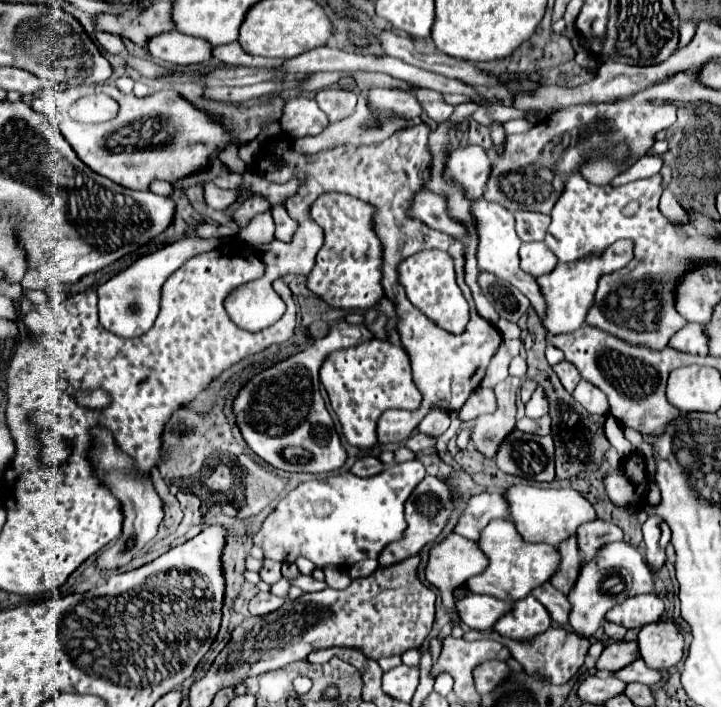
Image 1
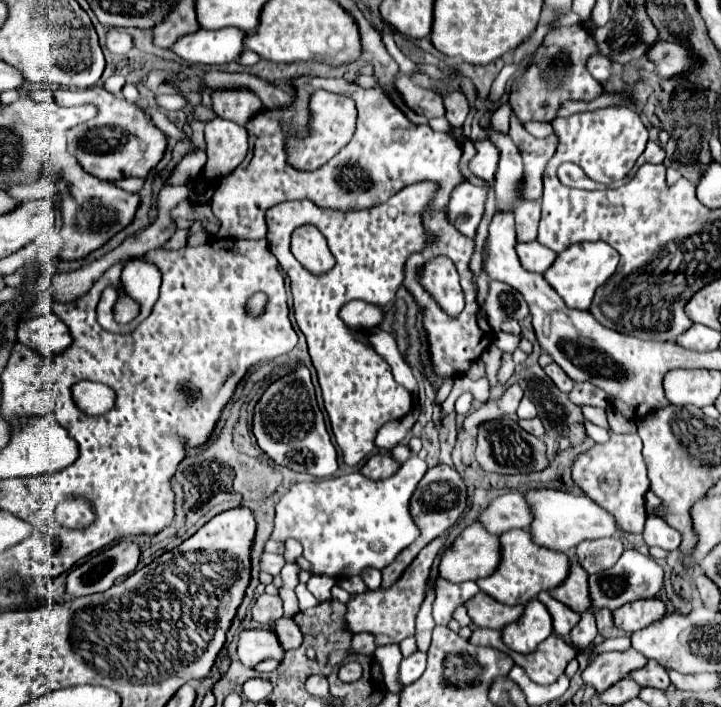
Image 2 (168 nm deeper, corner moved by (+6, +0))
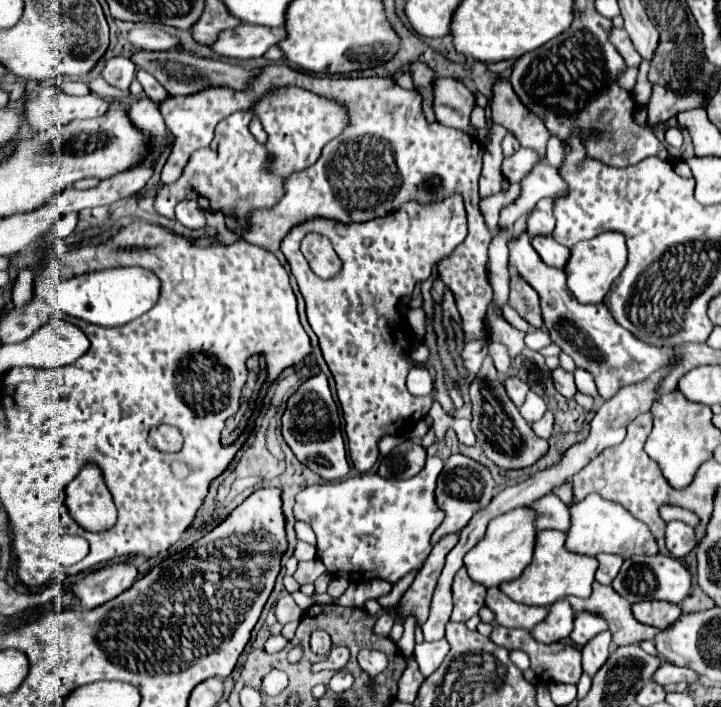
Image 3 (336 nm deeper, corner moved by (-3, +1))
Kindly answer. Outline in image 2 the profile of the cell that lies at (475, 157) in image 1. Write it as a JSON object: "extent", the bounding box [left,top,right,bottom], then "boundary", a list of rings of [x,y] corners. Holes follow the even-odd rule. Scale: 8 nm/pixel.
{"extent":[469,141,499,183],"boundary":[[[479,141],[479,143],[475,143],[475,149],[477,149],[477,153],[469,161],[469,169],[479,179],[491,183],[493,177],[495,177],[497,161],[499,161],[499,151],[495,149],[495,145],[491,141]]]}

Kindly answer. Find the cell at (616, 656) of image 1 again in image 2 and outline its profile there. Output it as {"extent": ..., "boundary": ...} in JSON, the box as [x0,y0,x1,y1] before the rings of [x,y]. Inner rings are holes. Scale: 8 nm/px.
{"extent":[583,649,647,691],"boundary":[[[635,649],[599,653],[585,667],[583,681],[585,683],[591,683],[597,691],[603,691],[609,685],[617,683],[619,679],[627,677],[629,671],[639,669],[645,663],[647,663],[647,659],[641,653],[637,653]]]}

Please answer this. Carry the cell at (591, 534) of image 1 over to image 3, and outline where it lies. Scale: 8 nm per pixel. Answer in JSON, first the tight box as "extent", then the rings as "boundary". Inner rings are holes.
{"extent":[596,554,624,586],"boundary":[[[600,554],[596,558],[600,562],[600,566],[596,570],[596,582],[604,584],[604,586],[610,586],[624,560],[620,556],[614,556],[614,554]]]}

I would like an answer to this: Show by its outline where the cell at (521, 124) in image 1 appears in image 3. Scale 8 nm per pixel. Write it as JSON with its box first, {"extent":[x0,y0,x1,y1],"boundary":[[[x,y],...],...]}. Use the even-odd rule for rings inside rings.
{"extent":[546,136,564,168],"boundary":[[[550,136],[548,143],[547,143],[547,153],[546,153],[547,161],[546,164],[550,164],[555,168],[559,168],[563,158],[564,158],[564,147],[563,143],[556,138],[555,136]]]}

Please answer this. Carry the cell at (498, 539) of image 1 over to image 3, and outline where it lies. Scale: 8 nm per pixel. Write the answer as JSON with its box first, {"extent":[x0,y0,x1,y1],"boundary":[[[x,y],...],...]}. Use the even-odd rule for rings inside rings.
{"extent":[500,530,598,606],"boundary":[[[560,530],[538,532],[532,564],[524,570],[520,578],[512,582],[504,582],[500,590],[506,592],[514,602],[528,604],[528,606],[552,606],[554,602],[566,596],[588,598],[592,592],[592,582],[594,582],[594,574],[598,568],[598,560],[592,556],[580,556],[580,554],[568,552],[564,548],[564,542],[566,542],[566,532],[560,532]]]}

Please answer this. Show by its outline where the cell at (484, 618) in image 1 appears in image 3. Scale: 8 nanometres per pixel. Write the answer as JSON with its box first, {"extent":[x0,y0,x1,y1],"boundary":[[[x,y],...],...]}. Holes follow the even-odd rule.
{"extent":[486,588,548,630],"boundary":[[[488,588],[486,606],[496,614],[496,624],[506,626],[506,628],[532,630],[548,614],[548,608],[526,606],[526,604],[518,604],[510,600],[500,588]]]}

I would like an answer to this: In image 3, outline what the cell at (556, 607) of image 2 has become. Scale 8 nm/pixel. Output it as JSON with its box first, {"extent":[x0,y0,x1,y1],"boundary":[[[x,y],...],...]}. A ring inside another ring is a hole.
{"extent":[570,612,608,646],"boundary":[[[582,612],[582,614],[576,614],[574,632],[570,634],[570,638],[574,644],[584,646],[588,644],[588,640],[592,640],[592,636],[598,636],[604,630],[608,630],[608,624],[604,618],[590,612]]]}

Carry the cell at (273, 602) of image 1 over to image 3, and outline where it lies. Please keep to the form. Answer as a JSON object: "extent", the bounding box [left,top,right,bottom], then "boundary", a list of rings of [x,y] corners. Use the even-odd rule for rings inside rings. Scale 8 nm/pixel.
{"extent":[276,594,304,624],"boundary":[[[290,594],[280,598],[278,604],[276,604],[276,618],[278,618],[280,624],[288,624],[292,620],[300,620],[302,614],[304,612],[298,608],[298,604],[294,602],[294,598]]]}

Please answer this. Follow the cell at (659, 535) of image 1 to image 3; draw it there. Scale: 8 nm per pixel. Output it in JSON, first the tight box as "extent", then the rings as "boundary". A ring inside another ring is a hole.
{"extent":[666,522,696,558],"boundary":[[[670,522],[666,526],[666,548],[674,556],[684,558],[688,552],[692,552],[696,548],[694,528],[684,522]]]}

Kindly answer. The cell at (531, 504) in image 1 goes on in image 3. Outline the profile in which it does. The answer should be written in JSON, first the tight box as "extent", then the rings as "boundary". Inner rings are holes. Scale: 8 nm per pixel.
{"extent":[566,494,658,558],"boundary":[[[590,494],[582,502],[570,506],[570,514],[572,514],[572,526],[566,532],[568,534],[566,548],[570,552],[586,556],[596,556],[600,552],[606,552],[606,554],[618,554],[622,558],[634,554],[646,554],[646,556],[658,554],[658,544],[648,526],[638,518],[634,518],[630,512],[626,512],[626,508],[622,508],[616,502],[608,502],[598,494]]]}

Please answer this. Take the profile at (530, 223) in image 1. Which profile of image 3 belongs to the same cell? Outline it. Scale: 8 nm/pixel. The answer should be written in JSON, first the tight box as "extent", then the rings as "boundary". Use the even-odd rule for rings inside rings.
{"extent":[528,198,554,236],"boundary":[[[544,198],[536,204],[530,220],[528,220],[528,234],[538,236],[538,234],[552,234],[554,230],[554,202]]]}

